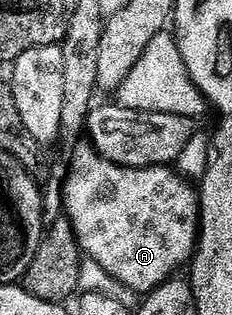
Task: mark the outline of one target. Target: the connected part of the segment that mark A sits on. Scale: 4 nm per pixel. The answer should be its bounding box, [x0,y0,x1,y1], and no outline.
[63,149,201,293]

